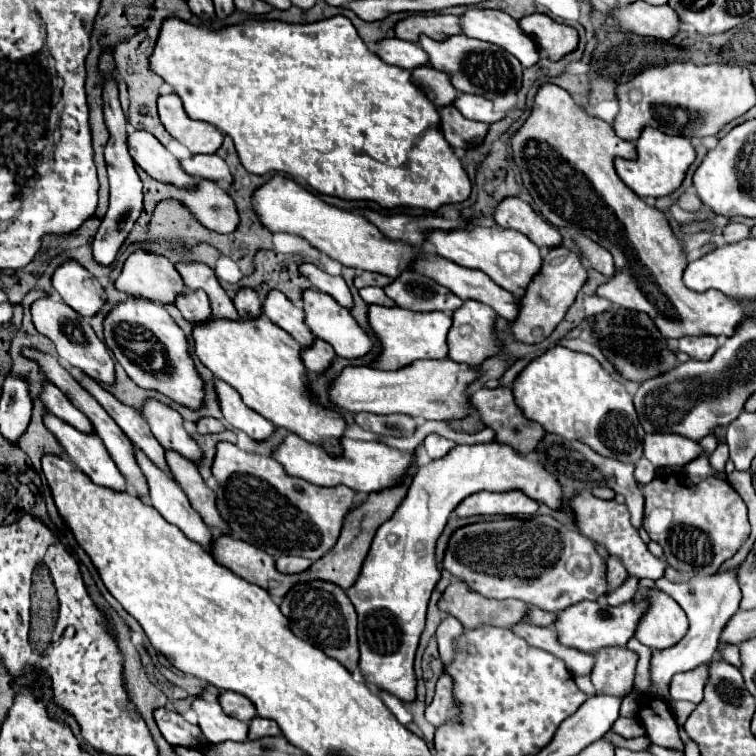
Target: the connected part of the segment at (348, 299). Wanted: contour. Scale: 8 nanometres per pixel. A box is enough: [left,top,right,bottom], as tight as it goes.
[301,263,353,309]

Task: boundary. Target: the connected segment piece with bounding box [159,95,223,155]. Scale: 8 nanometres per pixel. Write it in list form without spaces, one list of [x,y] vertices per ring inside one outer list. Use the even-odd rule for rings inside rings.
[[[177,95],[159,97],[159,117],[163,127],[171,133],[171,137],[183,143],[193,155],[215,153],[223,143],[223,135],[213,125],[193,121],[185,115],[183,103]]]

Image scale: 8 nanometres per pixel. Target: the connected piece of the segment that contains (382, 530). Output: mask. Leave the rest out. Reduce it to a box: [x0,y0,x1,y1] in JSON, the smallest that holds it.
[345,441,563,703]

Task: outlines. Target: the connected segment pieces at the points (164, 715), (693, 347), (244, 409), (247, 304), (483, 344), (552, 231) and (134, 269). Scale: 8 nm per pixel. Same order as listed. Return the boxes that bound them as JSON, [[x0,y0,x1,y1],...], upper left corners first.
[[155,709,207,751],[679,335,719,361],[215,379,275,441],[233,289,263,319],[447,299,501,367],[495,197,561,247],[115,249,185,305]]

